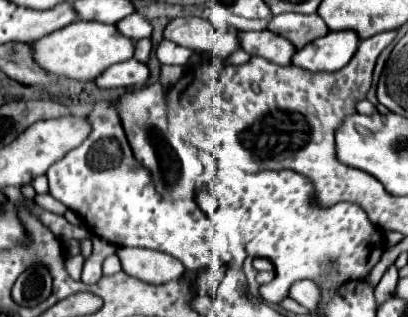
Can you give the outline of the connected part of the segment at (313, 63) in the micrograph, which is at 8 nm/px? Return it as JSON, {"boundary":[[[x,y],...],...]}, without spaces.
{"boundary":[[[351,30],[327,32],[325,36],[297,50],[291,58],[291,64],[309,72],[335,72],[351,60],[357,46],[359,38]]]}

